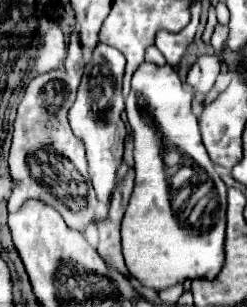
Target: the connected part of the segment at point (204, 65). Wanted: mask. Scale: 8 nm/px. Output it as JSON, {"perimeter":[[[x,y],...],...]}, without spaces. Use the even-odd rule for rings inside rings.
{"perimeter":[[[201,56],[193,68],[189,70],[187,84],[193,88],[193,100],[197,104],[207,104],[215,100],[217,90],[215,90],[215,80],[221,72],[219,60],[213,56]]]}

